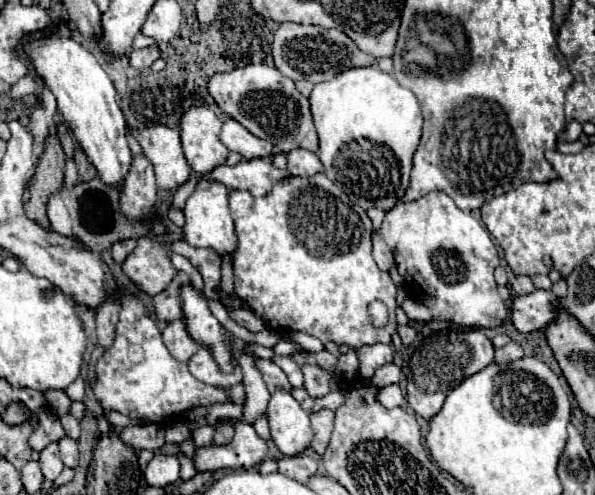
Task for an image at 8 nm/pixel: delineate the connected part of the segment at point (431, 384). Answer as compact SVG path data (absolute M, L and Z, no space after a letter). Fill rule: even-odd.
M455 329L431 333L411 355L411 379L407 383L411 409L425 421L431 421L441 411L447 393L489 363L493 363L493 343L483 329L461 329L461 335Z

